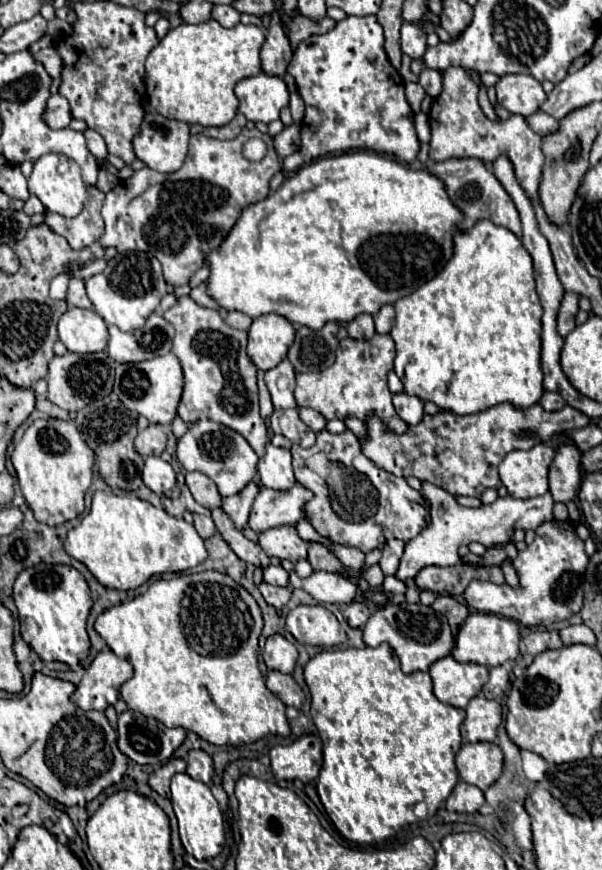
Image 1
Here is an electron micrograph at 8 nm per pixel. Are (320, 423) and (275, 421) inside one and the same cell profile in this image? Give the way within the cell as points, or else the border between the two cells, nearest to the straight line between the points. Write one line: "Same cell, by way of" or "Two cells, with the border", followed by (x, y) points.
Two cells, with the border (298, 408), (302, 422), (304, 422), (304, 424), (307, 424), (315, 433), (317, 433)

